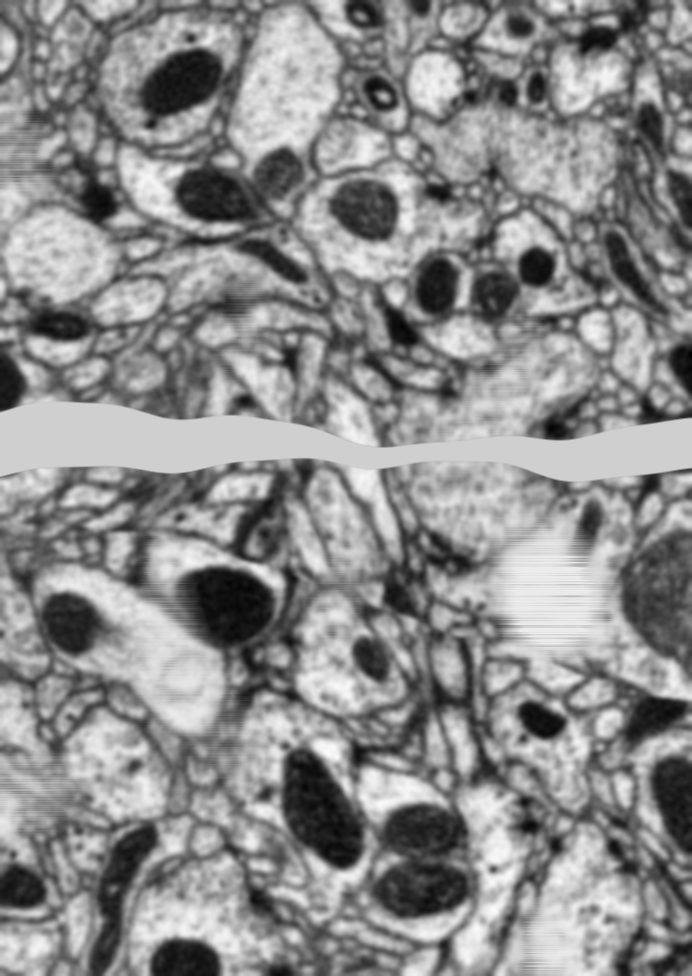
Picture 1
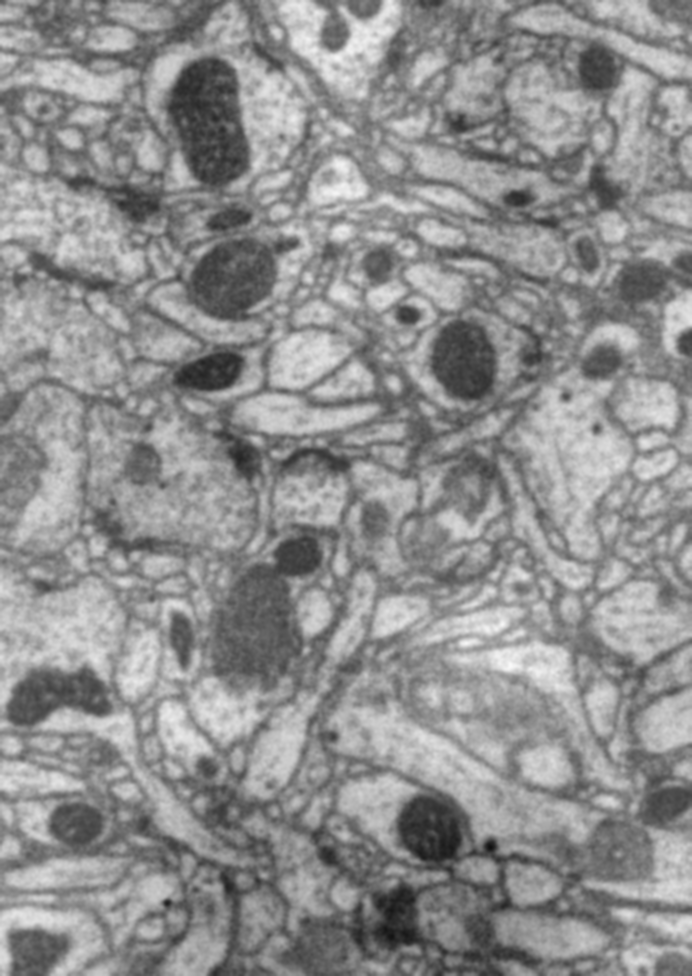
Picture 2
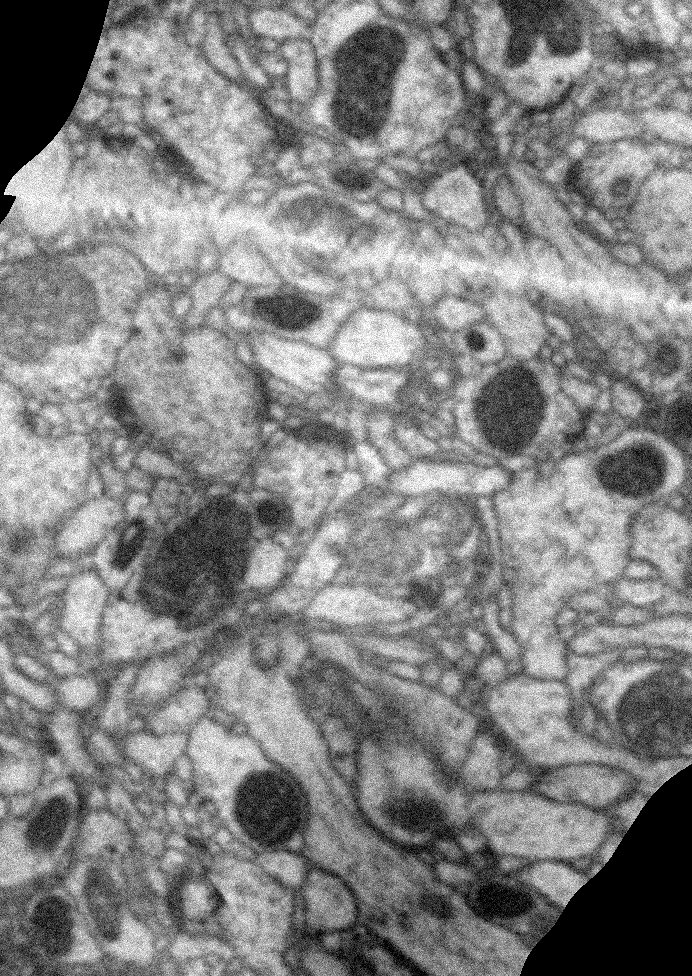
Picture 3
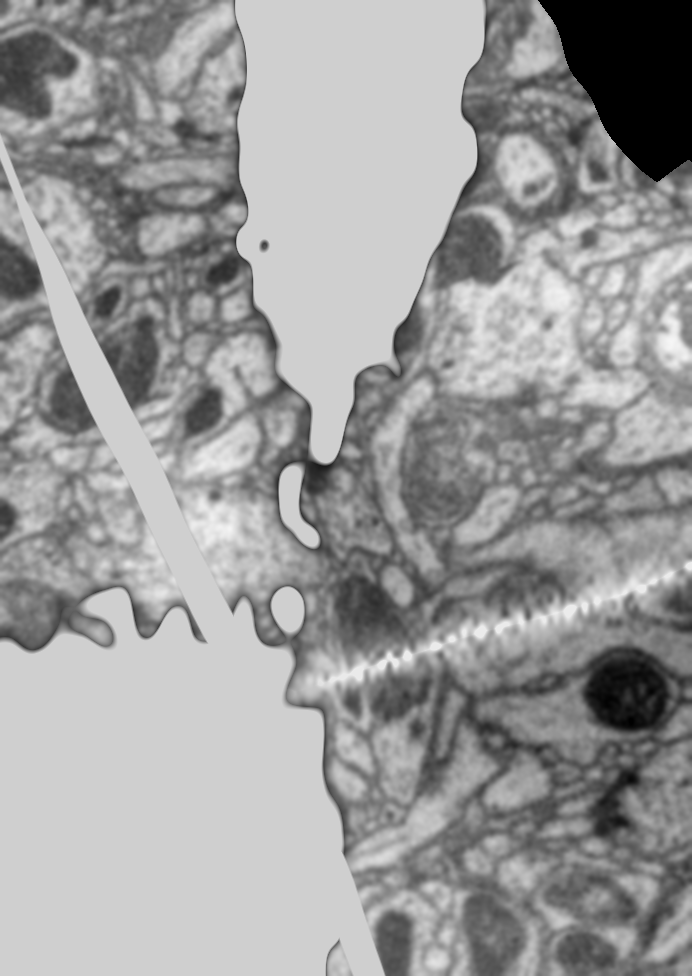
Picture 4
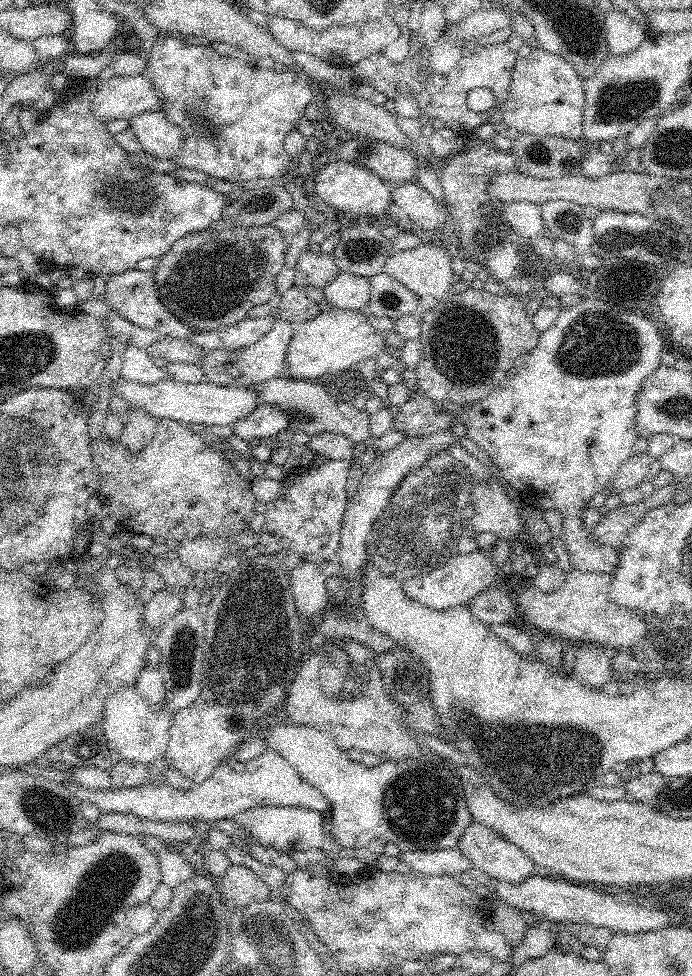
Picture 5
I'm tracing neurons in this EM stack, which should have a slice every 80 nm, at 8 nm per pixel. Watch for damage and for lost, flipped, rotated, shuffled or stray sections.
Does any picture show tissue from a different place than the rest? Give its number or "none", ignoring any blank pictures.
1

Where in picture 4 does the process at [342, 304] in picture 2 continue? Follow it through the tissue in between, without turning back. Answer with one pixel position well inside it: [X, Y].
[200, 308]

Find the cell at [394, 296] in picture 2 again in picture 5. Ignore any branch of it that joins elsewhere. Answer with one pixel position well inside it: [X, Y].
[346, 291]

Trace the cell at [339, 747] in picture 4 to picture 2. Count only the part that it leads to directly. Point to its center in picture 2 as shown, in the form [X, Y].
[205, 767]

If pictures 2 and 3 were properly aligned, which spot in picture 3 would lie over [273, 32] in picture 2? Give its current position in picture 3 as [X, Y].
[463, 31]

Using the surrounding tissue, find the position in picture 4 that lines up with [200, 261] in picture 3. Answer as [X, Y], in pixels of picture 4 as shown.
[73, 487]

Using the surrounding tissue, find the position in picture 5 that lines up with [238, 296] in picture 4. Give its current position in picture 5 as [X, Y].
[369, 286]

